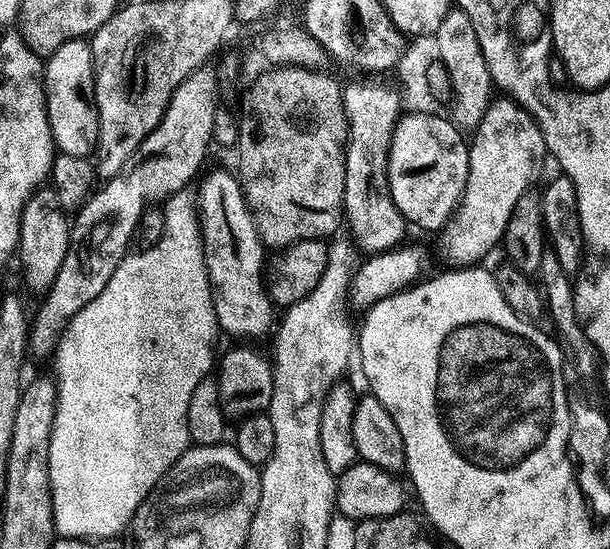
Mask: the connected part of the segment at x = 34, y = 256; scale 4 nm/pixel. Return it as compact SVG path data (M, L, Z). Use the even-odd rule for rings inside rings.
M43 187L30 197L21 213L21 231L18 237L16 257L25 285L37 295L45 294L55 282L56 274L70 246L70 221L63 211L57 193Z

